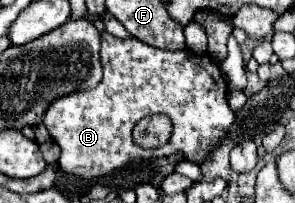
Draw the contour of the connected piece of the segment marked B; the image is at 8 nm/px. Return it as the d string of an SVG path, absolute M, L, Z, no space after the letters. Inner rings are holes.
M102 32L100 38L100 62L104 68L104 76L100 84L92 90L80 90L66 96L56 98L48 110L44 112L44 126L50 132L52 140L60 146L62 154L58 160L60 170L82 176L82 178L100 178L118 170L134 160L148 160L148 158L162 158L170 154L182 154L188 162L202 166L212 152L220 148L228 128L236 120L234 110L228 106L228 84L222 76L220 64L210 54L196 54L194 50L160 50L152 48L150 44L142 44L138 38L116 38L110 32ZM150 114L168 114L172 118L172 136L170 142L156 150L144 150L130 140L130 128L134 126L136 118L144 118Z

